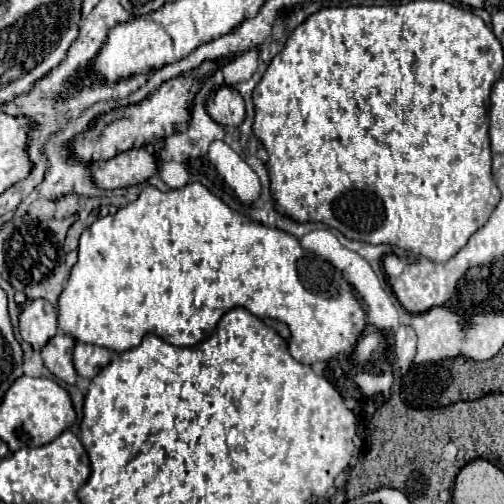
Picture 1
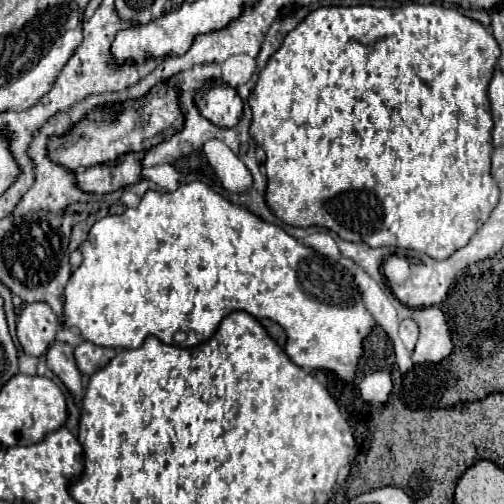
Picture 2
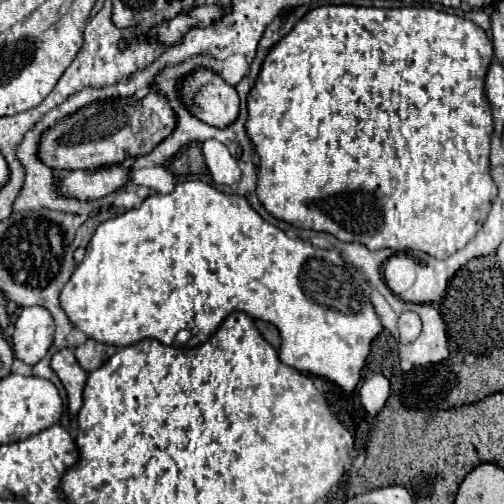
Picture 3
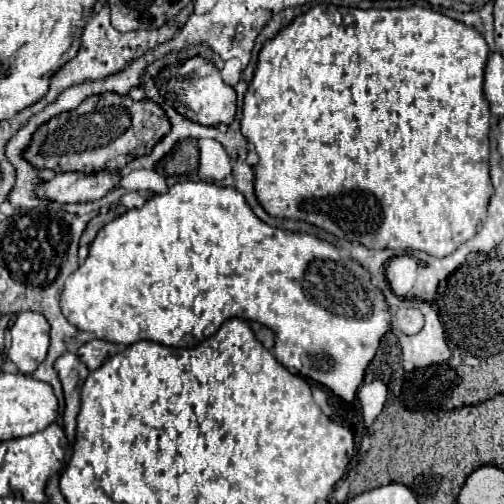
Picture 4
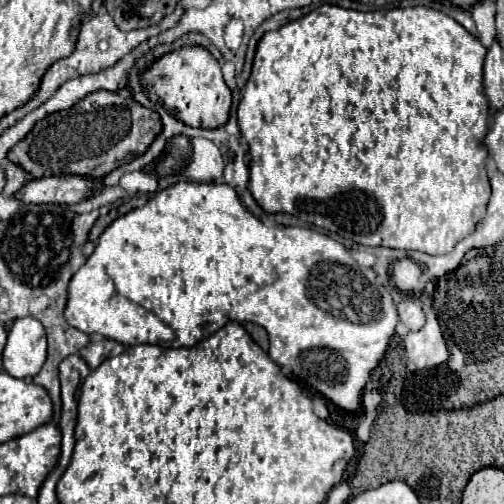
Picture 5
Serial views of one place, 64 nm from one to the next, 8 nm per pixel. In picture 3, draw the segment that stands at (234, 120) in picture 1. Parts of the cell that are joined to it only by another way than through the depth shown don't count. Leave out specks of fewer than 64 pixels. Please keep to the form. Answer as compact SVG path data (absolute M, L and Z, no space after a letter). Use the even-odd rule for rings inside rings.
M206 72L204 74L204 84L200 88L200 92L194 96L196 106L200 106L200 110L196 110L198 118L204 120L206 124L212 124L216 128L226 128L230 126L240 112L240 98L238 92L234 90L234 86L226 84L218 74L214 72Z

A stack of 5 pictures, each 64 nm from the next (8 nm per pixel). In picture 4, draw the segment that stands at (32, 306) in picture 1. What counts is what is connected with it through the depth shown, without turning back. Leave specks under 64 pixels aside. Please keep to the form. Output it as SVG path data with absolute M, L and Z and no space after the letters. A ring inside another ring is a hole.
M22 312L12 326L12 348L6 352L20 372L32 374L46 358L50 346L50 324L40 312Z

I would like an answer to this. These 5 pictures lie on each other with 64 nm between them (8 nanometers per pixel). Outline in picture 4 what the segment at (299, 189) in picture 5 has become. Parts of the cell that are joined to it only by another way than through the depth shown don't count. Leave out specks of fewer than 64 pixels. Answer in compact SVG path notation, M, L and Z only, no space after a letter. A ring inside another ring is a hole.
M318 4L306 14L298 16L276 38L268 40L258 56L254 80L244 96L242 134L254 146L260 162L254 166L254 186L262 208L276 218L304 220L322 228L336 238L360 242L366 248L392 248L392 250L422 250L430 256L444 258L458 250L466 240L476 234L478 224L486 218L488 200L494 194L488 174L488 134L490 134L490 106L484 100L484 66L490 48L484 36L464 22L448 18L432 8L363 10L344 8L332 4Z

